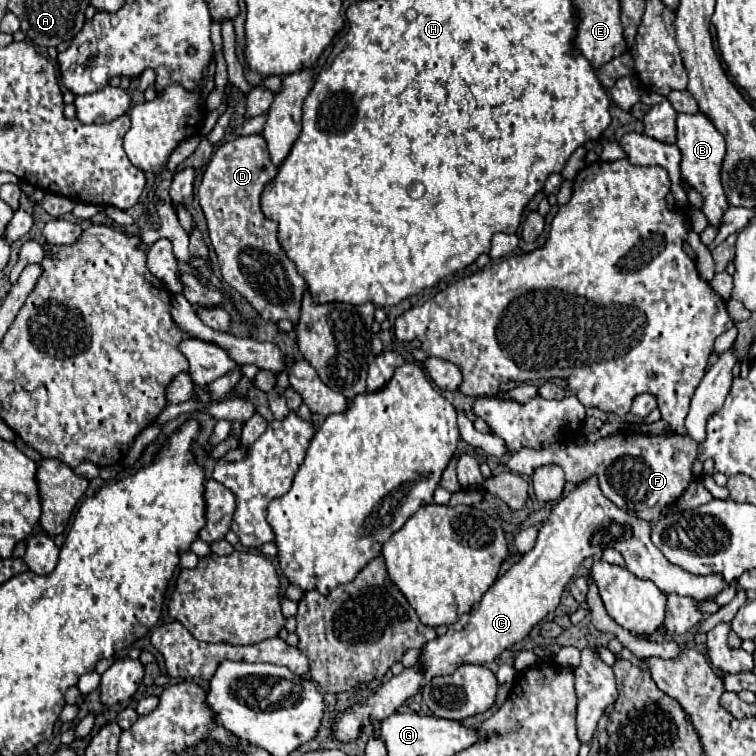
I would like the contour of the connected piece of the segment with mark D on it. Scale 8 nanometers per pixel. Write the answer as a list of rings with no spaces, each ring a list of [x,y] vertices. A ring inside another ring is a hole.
[[[261,134],[239,136],[215,150],[197,196],[207,218],[211,244],[217,252],[225,282],[235,288],[265,320],[279,322],[285,318],[297,324],[305,280],[297,274],[295,264],[283,254],[275,222],[263,218],[263,212],[259,210],[259,194],[263,192],[263,186],[271,182],[275,170],[267,142]]]

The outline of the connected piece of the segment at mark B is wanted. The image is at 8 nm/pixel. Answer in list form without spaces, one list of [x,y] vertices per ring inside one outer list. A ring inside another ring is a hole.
[[[679,114],[677,116],[677,146],[681,150],[681,178],[691,184],[703,196],[703,214],[707,216],[709,226],[721,228],[723,212],[729,208],[721,186],[721,162],[725,158],[725,140],[711,124],[711,120],[703,114]]]

